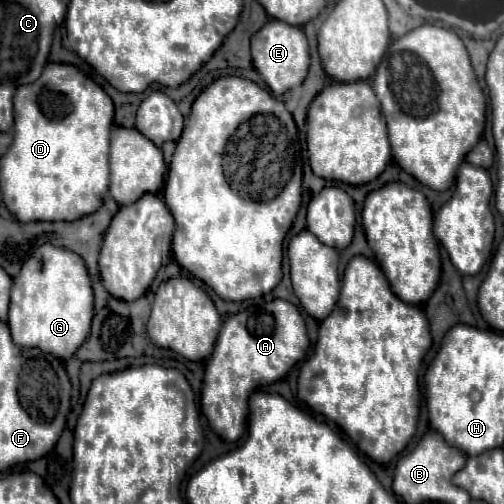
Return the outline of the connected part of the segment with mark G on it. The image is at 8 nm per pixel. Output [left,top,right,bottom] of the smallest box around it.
[8,244,94,360]

